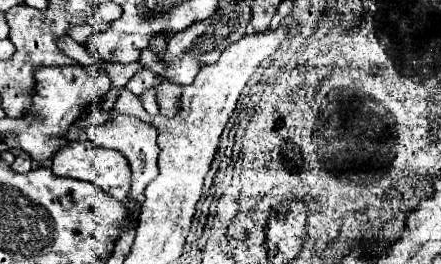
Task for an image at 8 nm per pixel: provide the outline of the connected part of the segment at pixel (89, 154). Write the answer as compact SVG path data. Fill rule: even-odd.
M71 141L65 151L59 151L53 155L53 165L51 171L59 177L73 177L81 181L91 181L97 185L101 191L111 193L119 201L125 201L129 197L129 187L131 187L131 175L129 175L129 163L125 163L125 157L119 151L97 147L93 141Z

